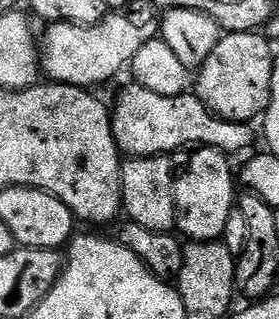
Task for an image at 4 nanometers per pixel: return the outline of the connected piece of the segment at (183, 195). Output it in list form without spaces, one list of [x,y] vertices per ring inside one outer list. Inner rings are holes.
[[[199,146],[192,151],[193,154],[185,162],[185,167],[180,167],[176,175],[173,187],[175,188],[175,230],[182,239],[189,242],[216,242],[221,239],[227,228],[227,216],[235,209],[235,193],[233,194],[233,182],[235,186],[235,166],[231,163],[230,155],[216,150],[210,146]]]

